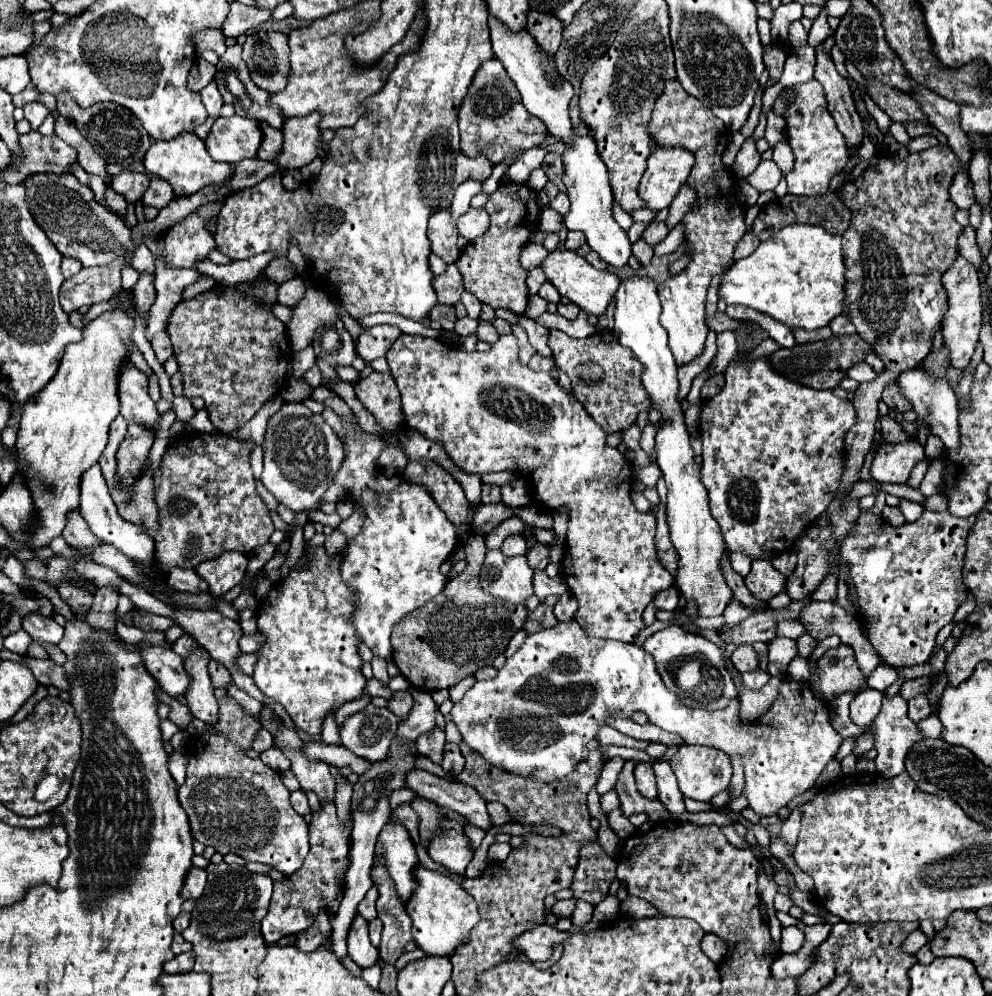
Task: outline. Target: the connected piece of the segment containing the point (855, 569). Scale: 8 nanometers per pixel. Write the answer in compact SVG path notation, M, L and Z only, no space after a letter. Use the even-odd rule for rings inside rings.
M925 511L915 523L905 523L901 527L893 527L883 519L873 517L873 521L863 521L859 517L857 521L857 533L849 535L843 541L841 553L843 561L851 563L851 577L857 589L859 609L861 609L860 620L865 623L867 637L875 651L887 659L893 667L913 667L923 665L931 649L935 645L935 637L941 627L953 621L953 615L957 607L967 601L967 587L961 577L963 559L965 559L965 545L969 531L975 523L975 517L957 519L951 517L949 511L935 513Z

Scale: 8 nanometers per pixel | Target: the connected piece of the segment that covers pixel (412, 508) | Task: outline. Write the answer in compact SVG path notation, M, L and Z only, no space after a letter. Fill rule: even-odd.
M343 425L343 427L345 427L345 439L347 439L345 441L347 457L335 475L335 483L345 487L345 493L351 501L359 501L359 499L363 501L365 525L363 525L363 531L355 539L347 541L349 547L345 549L341 575L343 575L343 581L353 589L353 595L355 595L357 611L353 613L353 625L359 631L359 637L373 651L373 655L387 659L387 657L391 657L391 651L393 651L391 643L389 643L393 625L399 623L399 619L403 619L407 613L425 605L437 593L441 593L441 589L445 585L445 577L441 575L439 567L443 561L449 559L449 555L453 553L453 549L457 547L459 541L457 541L457 531L455 531L453 523L445 517L445 513L437 507L437 503L425 489L411 485L401 475L385 477L379 473L377 459L379 459L381 451L385 449L383 437L367 435L361 429L351 431L347 425Z

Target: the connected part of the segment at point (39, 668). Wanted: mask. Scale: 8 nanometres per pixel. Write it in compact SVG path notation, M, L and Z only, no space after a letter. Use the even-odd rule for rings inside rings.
M29 657L25 665L33 671L33 675L35 675L35 679L37 679L39 683L43 683L43 685L55 685L55 687L59 687L61 691L69 691L71 683L69 683L69 679L67 679L67 675L65 675L65 669L63 669L61 665L57 665L55 661Z

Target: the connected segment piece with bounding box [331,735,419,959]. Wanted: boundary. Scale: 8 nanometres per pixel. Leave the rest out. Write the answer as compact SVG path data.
M393 737L393 743L389 747L389 759L383 759L381 763L373 763L369 767L369 771L365 771L365 775L359 775L359 781L353 785L353 797L351 797L351 809L353 809L353 843L351 843L351 865L349 871L345 875L345 897L339 905L339 913L333 917L331 925L331 941L333 947L331 951L339 957L345 959L347 957L347 943L345 943L345 935L349 933L349 927L353 923L353 915L357 915L357 905L359 901L365 897L365 893L373 887L373 881L369 877L369 871L373 867L373 843L377 843L377 835L381 833L381 827L385 827L385 823L389 823L391 819L391 805L389 805L389 795L397 789L405 787L405 775L409 775L409 771L415 769L415 759L419 757L417 745L415 741L405 741L401 737Z

